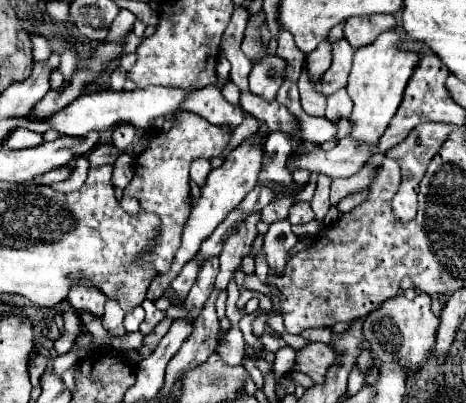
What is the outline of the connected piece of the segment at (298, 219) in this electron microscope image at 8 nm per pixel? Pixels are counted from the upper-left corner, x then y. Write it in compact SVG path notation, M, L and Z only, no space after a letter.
M299 201L289 211L289 223L291 225L303 225L303 223L309 223L313 219L315 219L315 213L307 201Z

